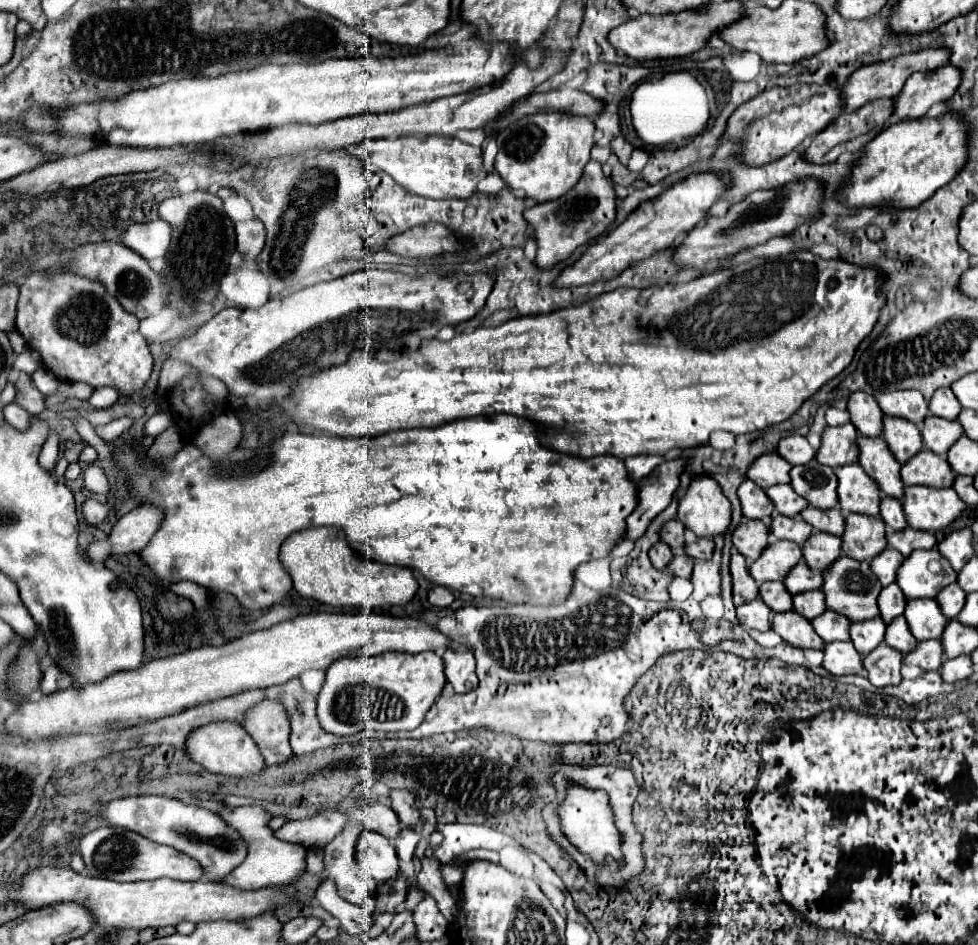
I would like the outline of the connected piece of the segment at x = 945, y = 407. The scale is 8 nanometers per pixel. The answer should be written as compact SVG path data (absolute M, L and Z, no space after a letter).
M941 388L929 400L929 410L931 410L933 416L955 420L957 414L961 412L961 404L959 404L959 400L955 398L955 394L949 388Z

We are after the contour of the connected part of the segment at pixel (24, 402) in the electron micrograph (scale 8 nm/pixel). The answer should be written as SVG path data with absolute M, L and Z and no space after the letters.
M19 374L19 380L15 382L15 388L17 388L17 398L15 402L25 408L29 414L41 414L45 410L45 404L43 404L43 394L33 386L31 382L31 376L27 374Z

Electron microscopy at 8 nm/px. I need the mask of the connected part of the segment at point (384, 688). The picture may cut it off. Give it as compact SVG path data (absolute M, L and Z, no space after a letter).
M385 652L373 658L361 658L361 656L341 658L327 668L325 684L317 696L317 718L327 732L337 736L357 734L365 728L381 732L415 730L423 722L425 712L429 712L429 708L435 704L445 682L447 680L443 674L443 660L435 652L421 652L421 654Z

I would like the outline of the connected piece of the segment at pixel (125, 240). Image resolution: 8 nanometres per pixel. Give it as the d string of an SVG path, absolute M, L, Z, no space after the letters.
M163 220L131 224L121 234L121 244L129 246L133 252L141 254L145 260L163 258L171 242L171 226Z

